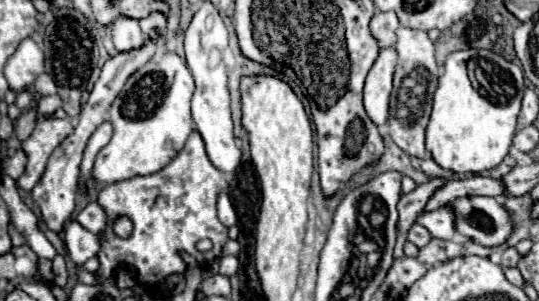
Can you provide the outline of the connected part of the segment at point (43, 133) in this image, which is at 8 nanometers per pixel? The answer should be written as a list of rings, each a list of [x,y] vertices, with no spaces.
[[[36,114],[36,126],[28,140],[22,142],[22,148],[28,156],[26,172],[16,180],[16,186],[20,190],[32,190],[36,182],[42,178],[46,170],[46,162],[50,154],[74,132],[74,126],[70,118],[58,120],[58,118],[48,118],[44,114]]]

